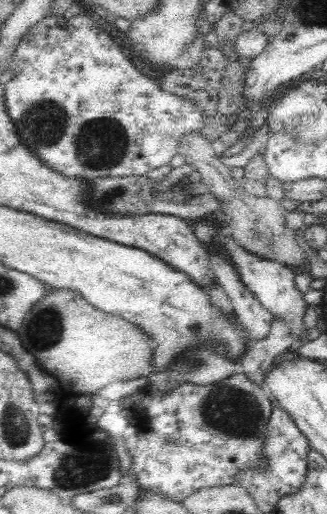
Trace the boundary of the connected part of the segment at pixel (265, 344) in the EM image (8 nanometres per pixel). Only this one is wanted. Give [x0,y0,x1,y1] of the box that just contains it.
[240,317,294,385]

